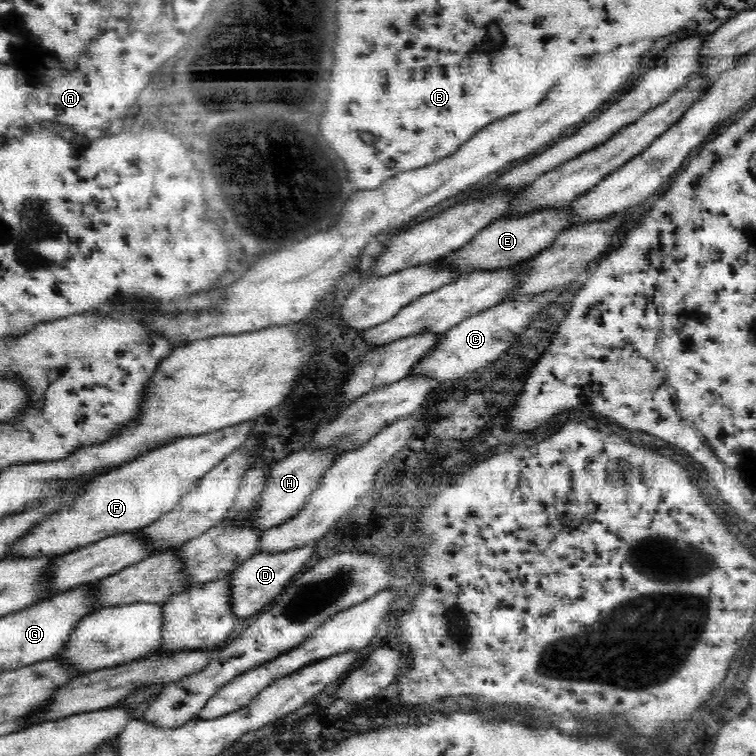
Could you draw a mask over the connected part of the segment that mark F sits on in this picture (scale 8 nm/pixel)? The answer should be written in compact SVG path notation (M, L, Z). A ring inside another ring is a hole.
M253 420L240 422L234 426L226 426L216 432L208 434L198 434L198 436L186 436L167 444L166 446L154 449L129 463L122 465L118 469L108 470L85 486L85 492L65 509L52 513L49 517L42 519L34 525L23 537L20 537L7 554L11 558L40 558L40 556L59 556L65 555L76 548L88 546L108 538L112 534L128 532L130 530L141 529L142 527L157 521L163 514L170 512L178 501L186 493L196 488L202 476L209 473L217 464L224 460L224 457L239 449L249 438Z

